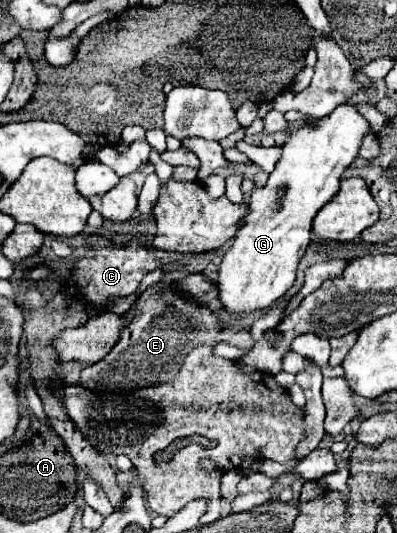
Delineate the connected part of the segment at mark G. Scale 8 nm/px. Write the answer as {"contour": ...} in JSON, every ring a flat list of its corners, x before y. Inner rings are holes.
{"contour":[[342,104,332,114,320,118,318,128,312,130,310,126,296,126,290,134,286,134,286,142,282,146,282,156,276,164,276,170,270,174,268,184,262,190,250,194,250,210,234,236,234,244,226,250,222,264,218,266,218,300,230,318,246,318,250,312,266,310,292,288,298,262,304,256,308,244,312,242,312,220,318,210,338,194,340,176,358,156,358,148,368,130,370,126,358,114,358,110,352,104]]}

